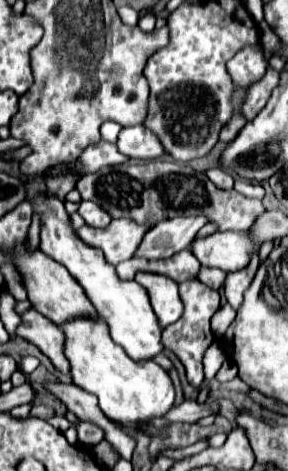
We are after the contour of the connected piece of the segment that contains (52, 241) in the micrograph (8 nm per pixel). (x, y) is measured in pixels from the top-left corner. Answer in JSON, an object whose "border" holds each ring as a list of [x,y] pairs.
{"border":[[[36,198],[32,206],[38,206],[38,212],[42,216],[42,232],[40,232],[40,250],[54,258],[56,262],[64,264],[68,272],[78,280],[78,284],[84,288],[86,296],[98,310],[100,318],[110,328],[112,340],[126,350],[126,354],[140,362],[140,360],[152,360],[154,356],[164,352],[162,344],[162,328],[158,324],[158,318],[148,302],[146,288],[142,288],[136,280],[120,280],[114,272],[114,266],[110,266],[104,260],[102,250],[92,248],[84,244],[76,232],[68,224],[68,214],[64,210],[64,204],[56,198]]]}

